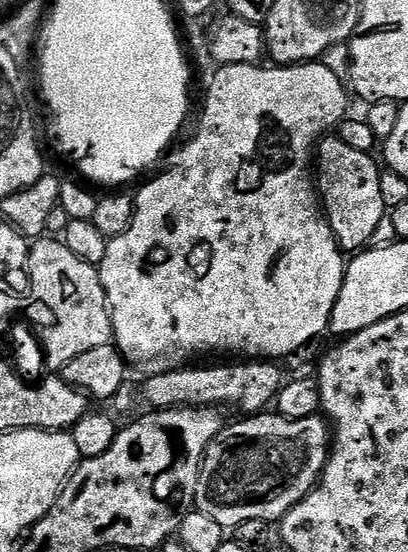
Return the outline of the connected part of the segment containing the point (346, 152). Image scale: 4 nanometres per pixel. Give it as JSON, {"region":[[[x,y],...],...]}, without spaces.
{"region":[[[334,134],[327,135],[316,149],[316,188],[320,193],[320,203],[325,211],[326,221],[332,226],[338,245],[346,254],[363,251],[370,244],[372,234],[376,234],[376,226],[380,226],[380,222],[388,216],[384,197],[380,194],[382,172],[374,165],[374,158],[371,153],[352,150],[348,142],[339,140]]]}

